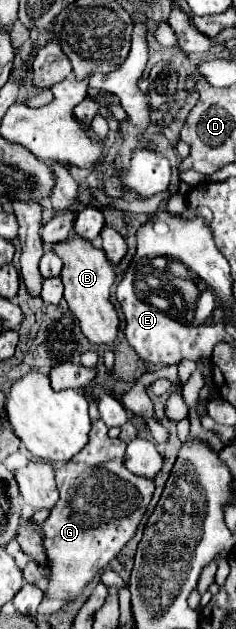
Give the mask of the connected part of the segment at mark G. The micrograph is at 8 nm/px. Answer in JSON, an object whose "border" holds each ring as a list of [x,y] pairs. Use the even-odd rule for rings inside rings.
{"border":[[[96,420],[92,422],[90,440],[88,444],[66,464],[62,464],[56,470],[56,484],[60,492],[58,504],[52,508],[50,516],[46,518],[42,526],[42,542],[46,550],[46,590],[44,594],[48,598],[58,598],[62,602],[74,602],[84,588],[92,582],[92,578],[118,556],[118,552],[124,548],[124,544],[136,534],[136,528],[146,514],[146,508],[150,504],[150,498],[154,494],[154,482],[148,478],[134,476],[124,466],[124,448],[126,444],[116,438],[112,440],[108,436],[108,428],[104,422]]]}

